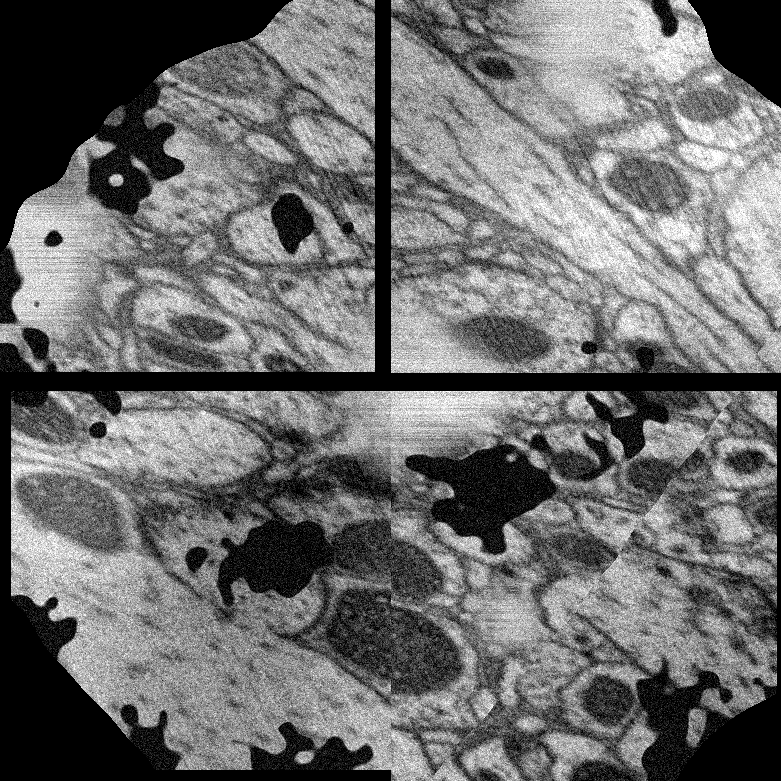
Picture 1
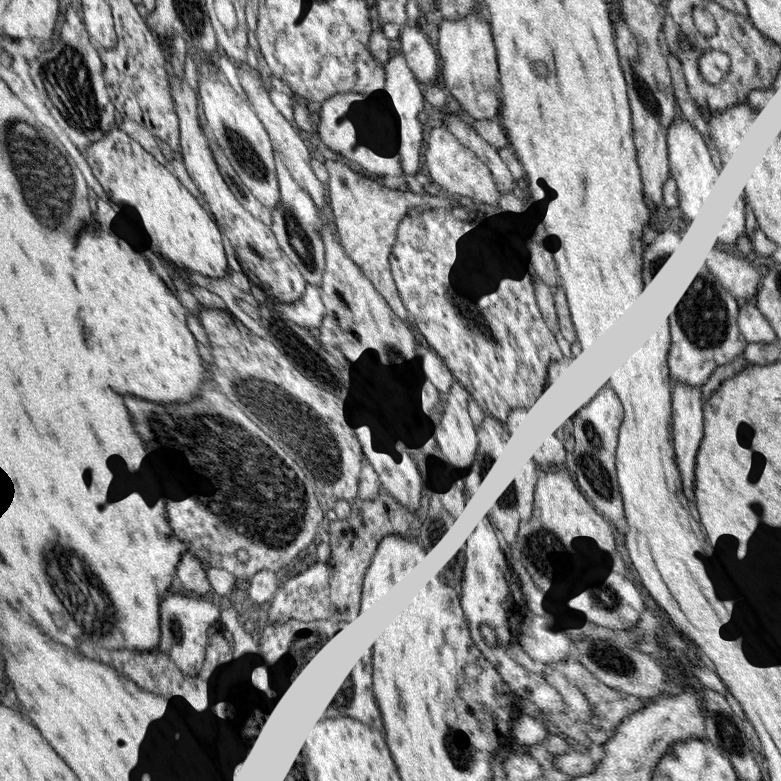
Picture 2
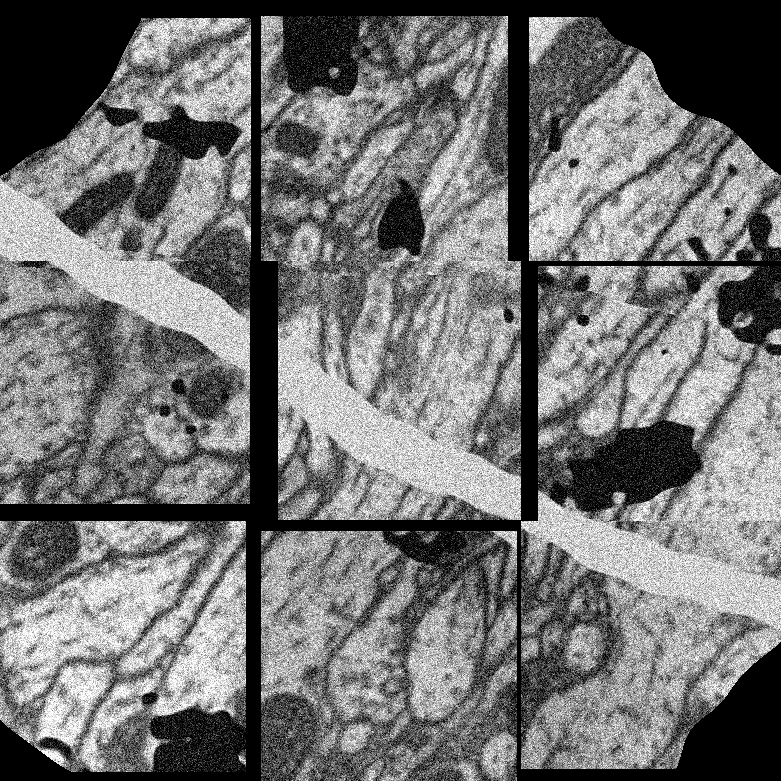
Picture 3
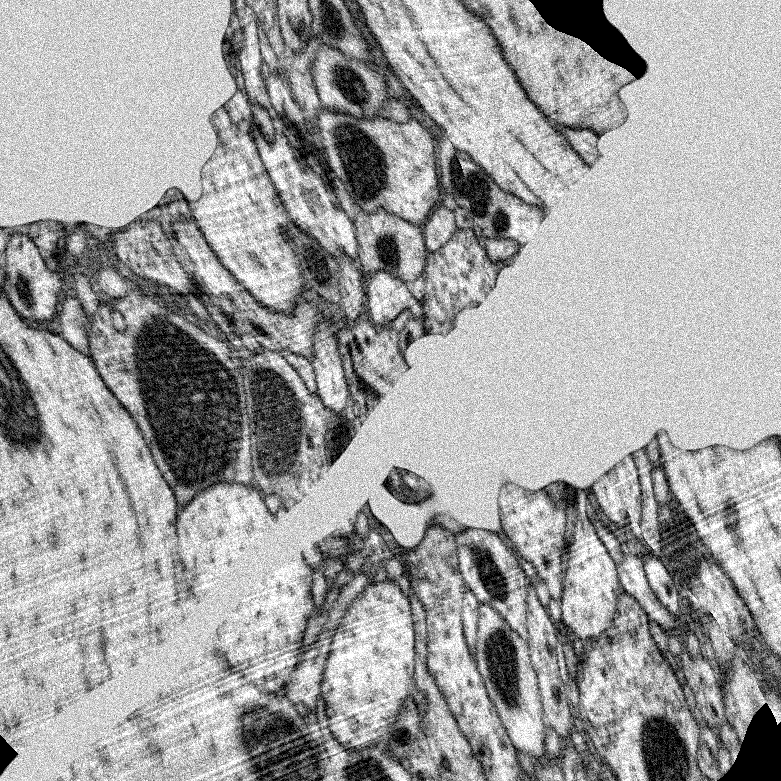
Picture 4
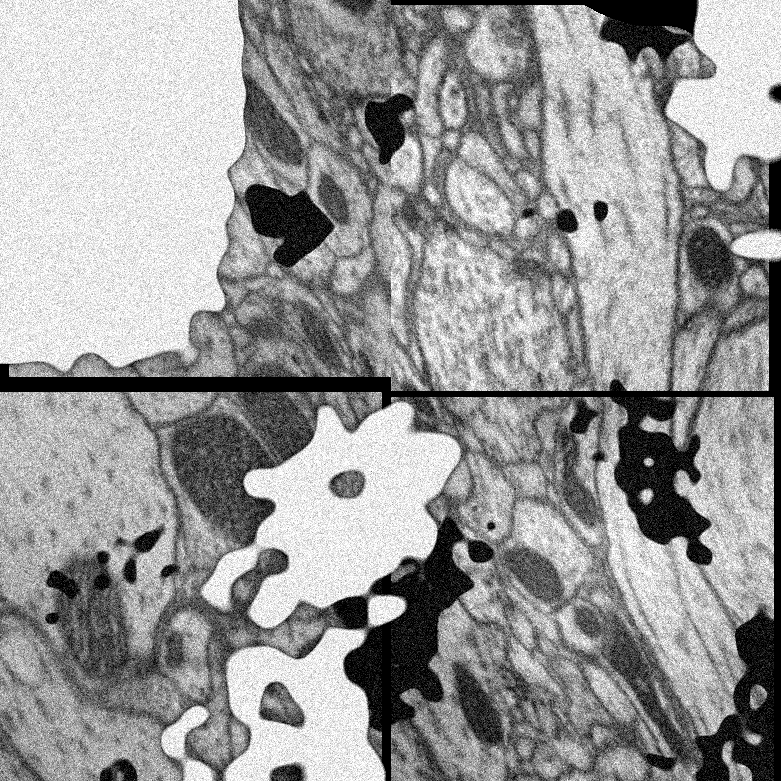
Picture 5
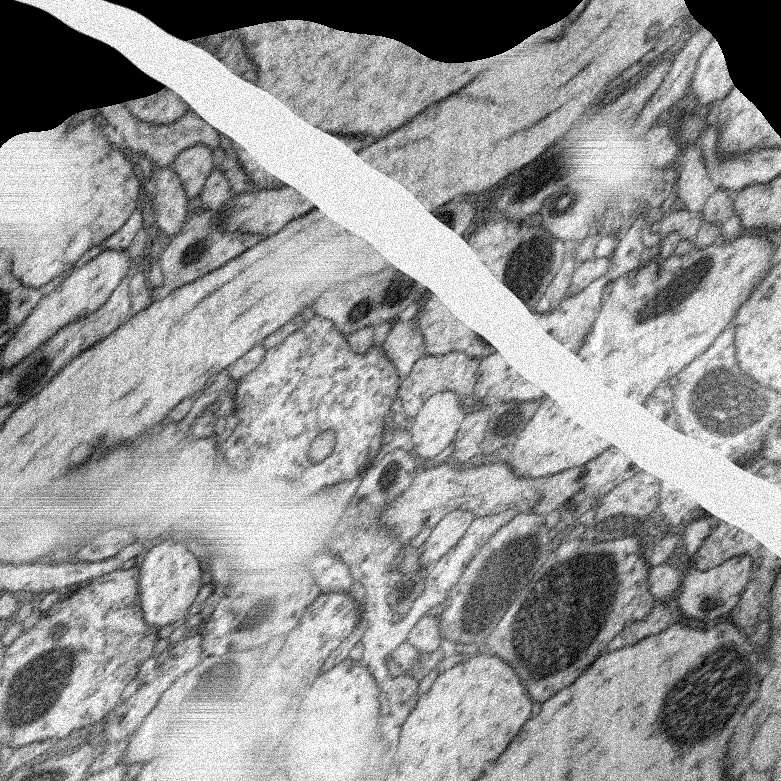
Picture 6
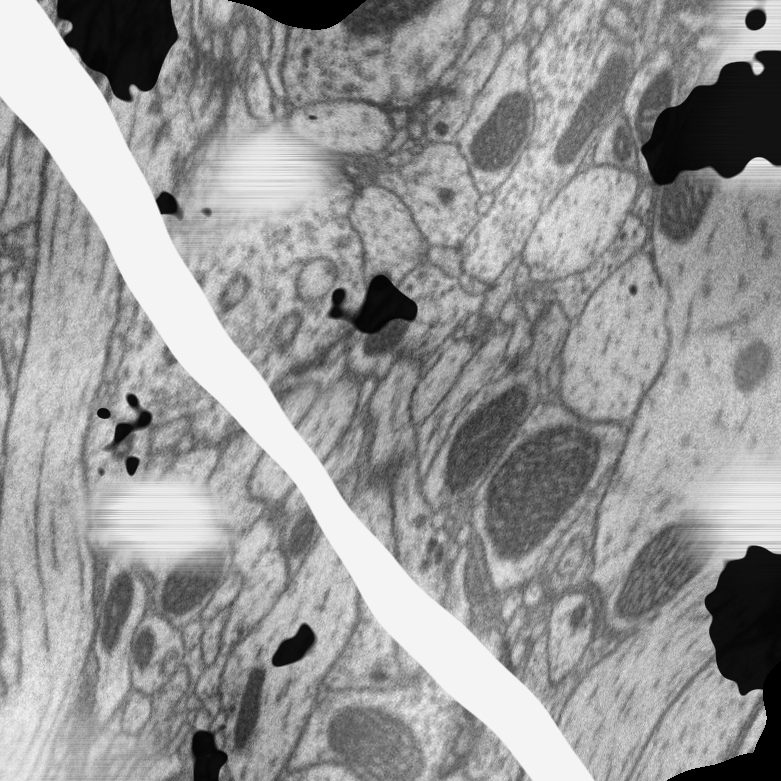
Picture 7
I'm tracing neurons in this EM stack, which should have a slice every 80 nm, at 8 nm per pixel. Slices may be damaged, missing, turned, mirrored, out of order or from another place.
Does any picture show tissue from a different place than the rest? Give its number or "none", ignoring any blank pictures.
3

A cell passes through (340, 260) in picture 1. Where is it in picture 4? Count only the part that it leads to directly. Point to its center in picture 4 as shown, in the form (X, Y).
(633, 577)

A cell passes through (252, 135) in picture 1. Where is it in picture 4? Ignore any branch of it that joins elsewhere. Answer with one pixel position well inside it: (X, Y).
(659, 576)

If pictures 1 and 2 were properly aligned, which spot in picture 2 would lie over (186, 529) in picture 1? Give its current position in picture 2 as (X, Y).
(105, 248)

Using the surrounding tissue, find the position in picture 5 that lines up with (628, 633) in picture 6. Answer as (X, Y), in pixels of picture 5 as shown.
(186, 534)

